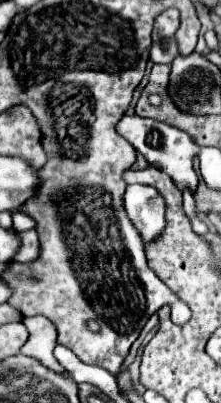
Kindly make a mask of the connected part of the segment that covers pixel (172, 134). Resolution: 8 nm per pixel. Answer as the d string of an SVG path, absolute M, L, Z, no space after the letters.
M124 115L118 123L116 123L116 131L126 139L126 141L132 141L132 145L136 147L136 151L140 151L144 155L144 159L152 165L152 167L158 167L160 171L164 171L166 175L172 177L172 181L176 183L176 187L180 191L190 191L192 195L196 193L196 187L198 187L198 175L192 167L192 161L194 157L198 155L198 143L186 133L186 131L180 131L168 123L162 123L162 121L156 121L156 119L142 119L142 117L128 117Z

